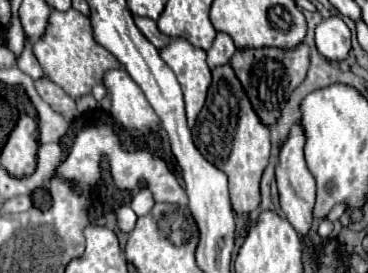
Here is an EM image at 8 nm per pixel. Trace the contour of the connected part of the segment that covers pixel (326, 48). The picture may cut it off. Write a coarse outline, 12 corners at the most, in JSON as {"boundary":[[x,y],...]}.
{"boundary":[[341,16],[325,18],[317,50],[327,60],[345,60],[351,30]]}

